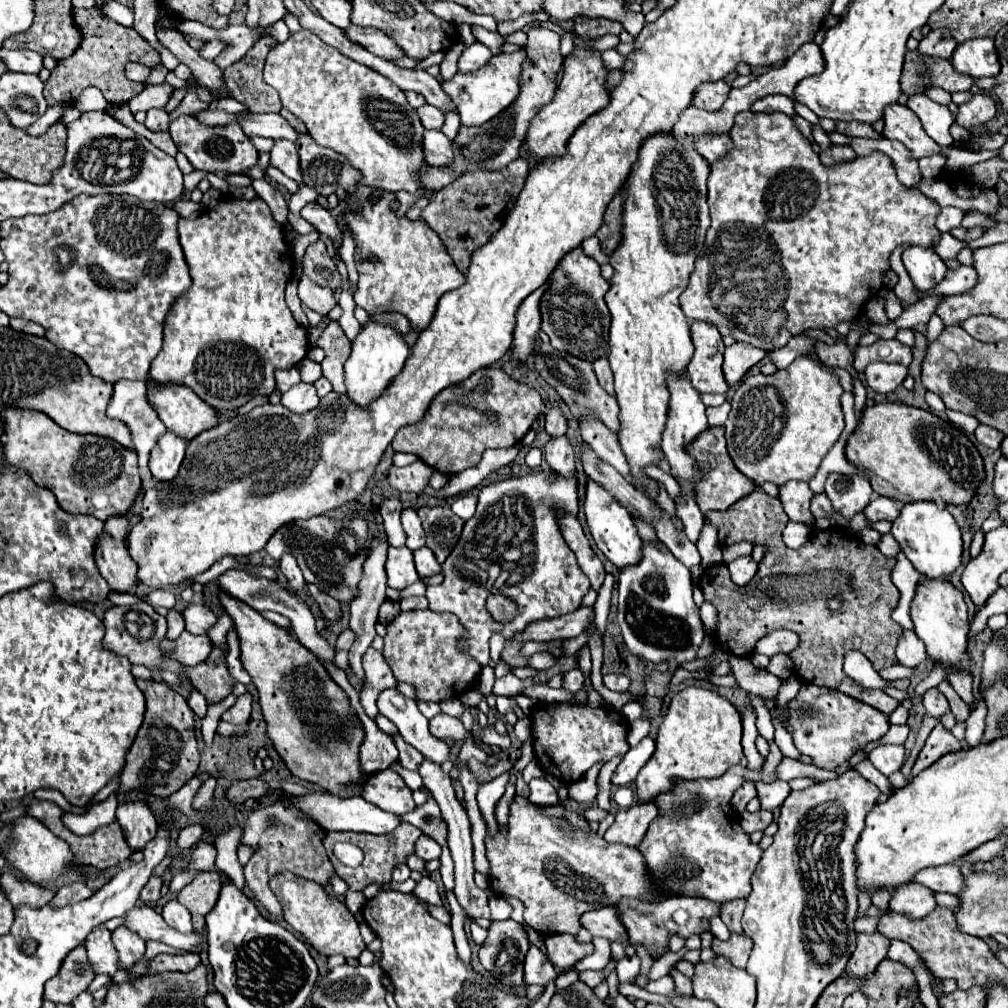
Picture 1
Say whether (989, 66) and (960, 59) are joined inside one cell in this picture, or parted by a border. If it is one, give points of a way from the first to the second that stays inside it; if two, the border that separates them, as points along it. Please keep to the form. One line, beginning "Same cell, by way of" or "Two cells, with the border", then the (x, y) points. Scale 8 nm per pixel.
Same cell, by way of (983, 63)

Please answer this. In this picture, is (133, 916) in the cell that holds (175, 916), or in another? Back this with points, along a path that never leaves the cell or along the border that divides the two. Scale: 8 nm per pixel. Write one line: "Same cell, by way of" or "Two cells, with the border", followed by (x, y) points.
Two cells, with the border (161, 914), (166, 924), (175, 928), (178, 932), (189, 934), (191, 931), (194, 931)

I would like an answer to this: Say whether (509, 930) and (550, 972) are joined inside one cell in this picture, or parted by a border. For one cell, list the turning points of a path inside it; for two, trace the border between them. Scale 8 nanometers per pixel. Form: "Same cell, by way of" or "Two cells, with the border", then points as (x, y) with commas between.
Two cells, with the border (524, 986), (524, 960), (531, 945)

